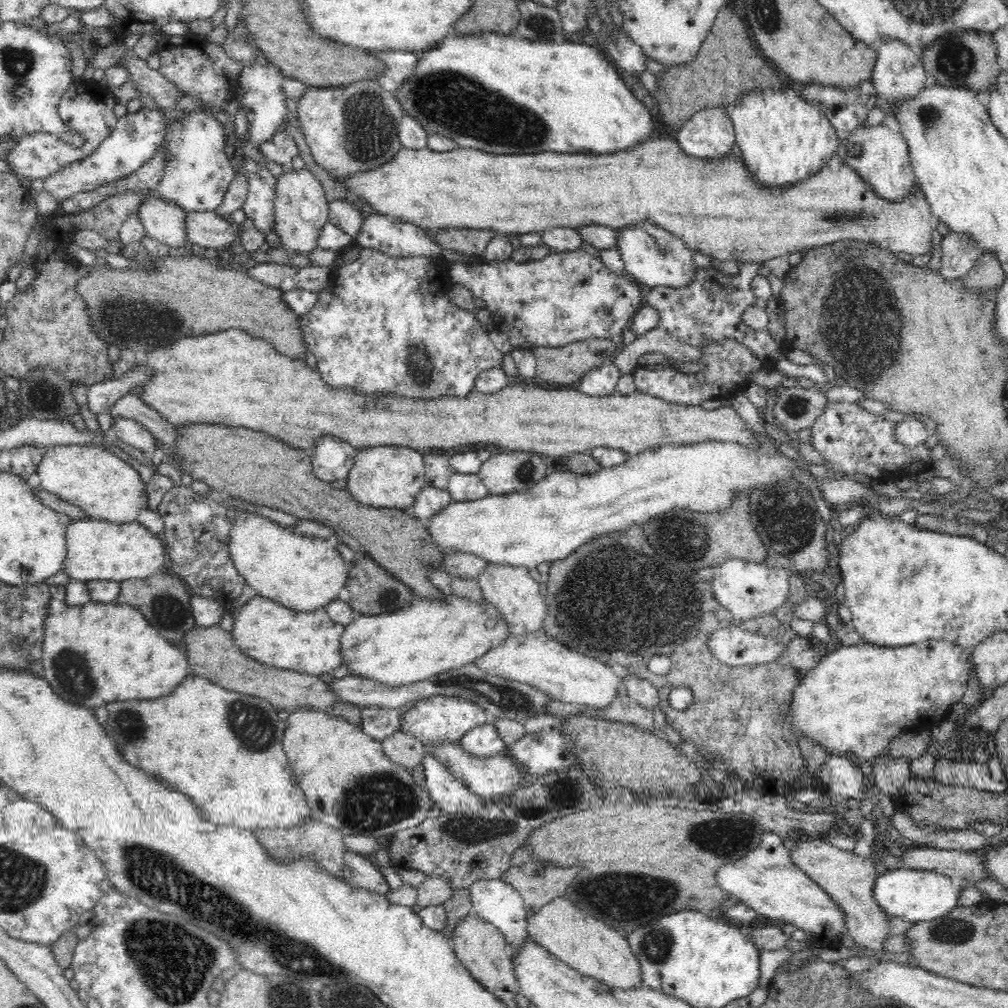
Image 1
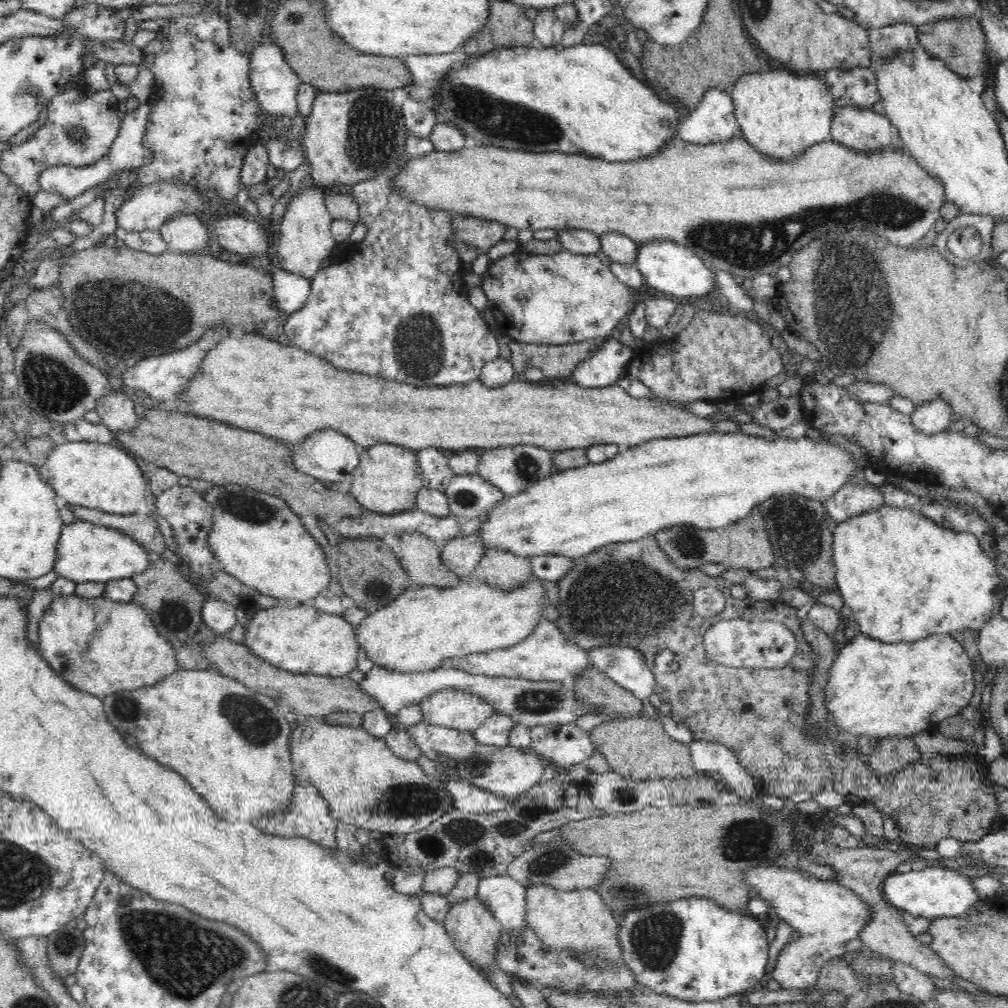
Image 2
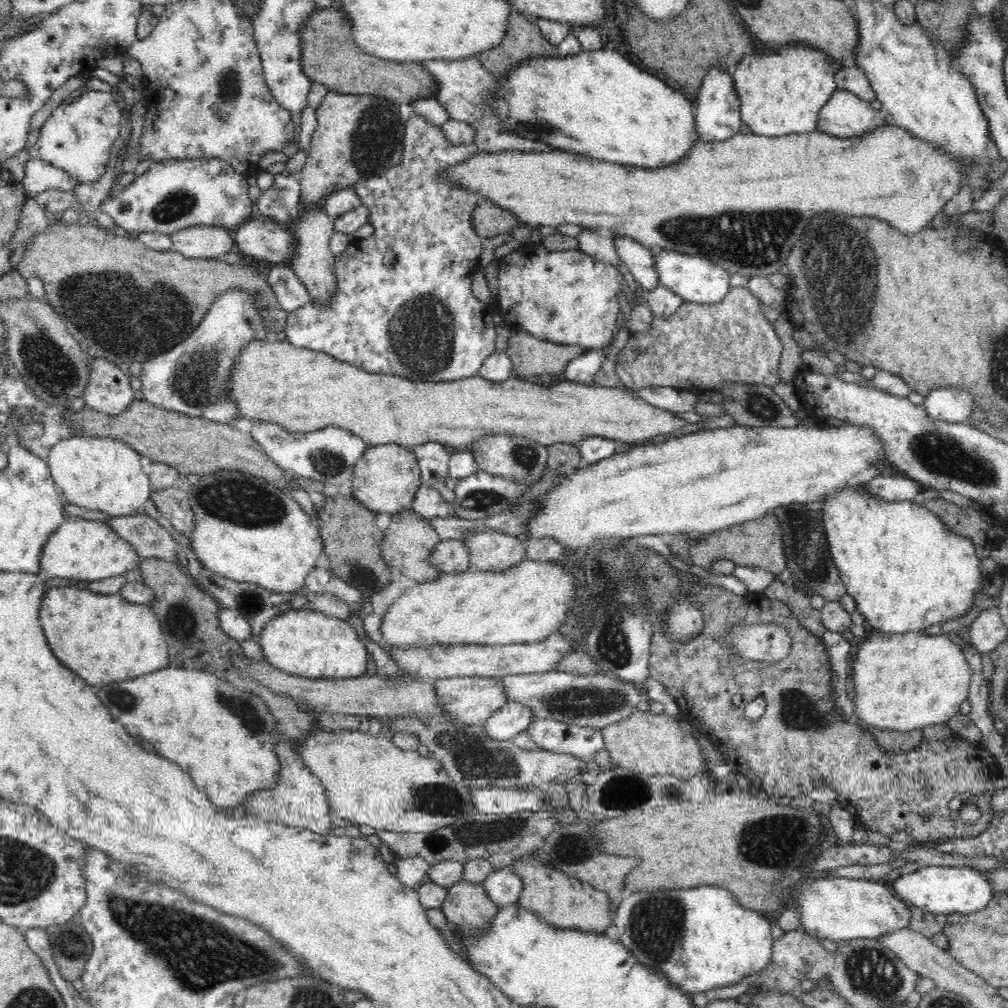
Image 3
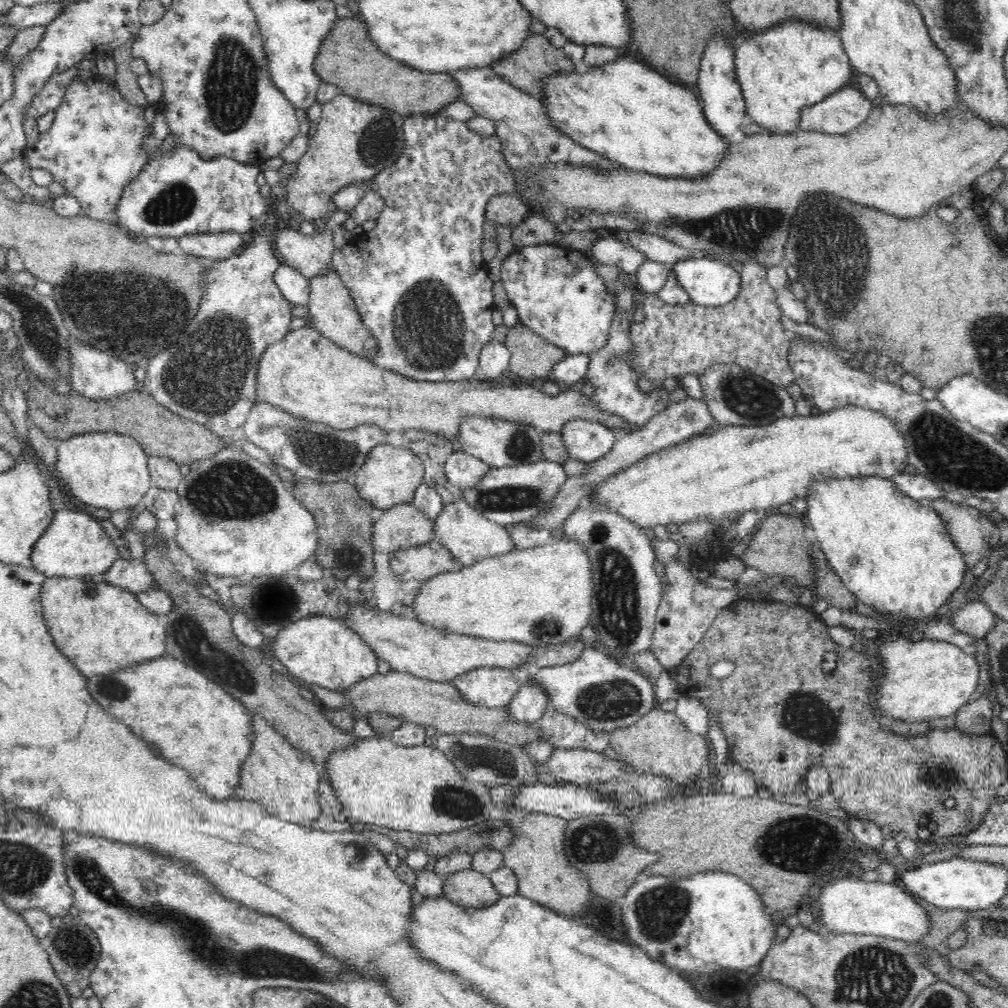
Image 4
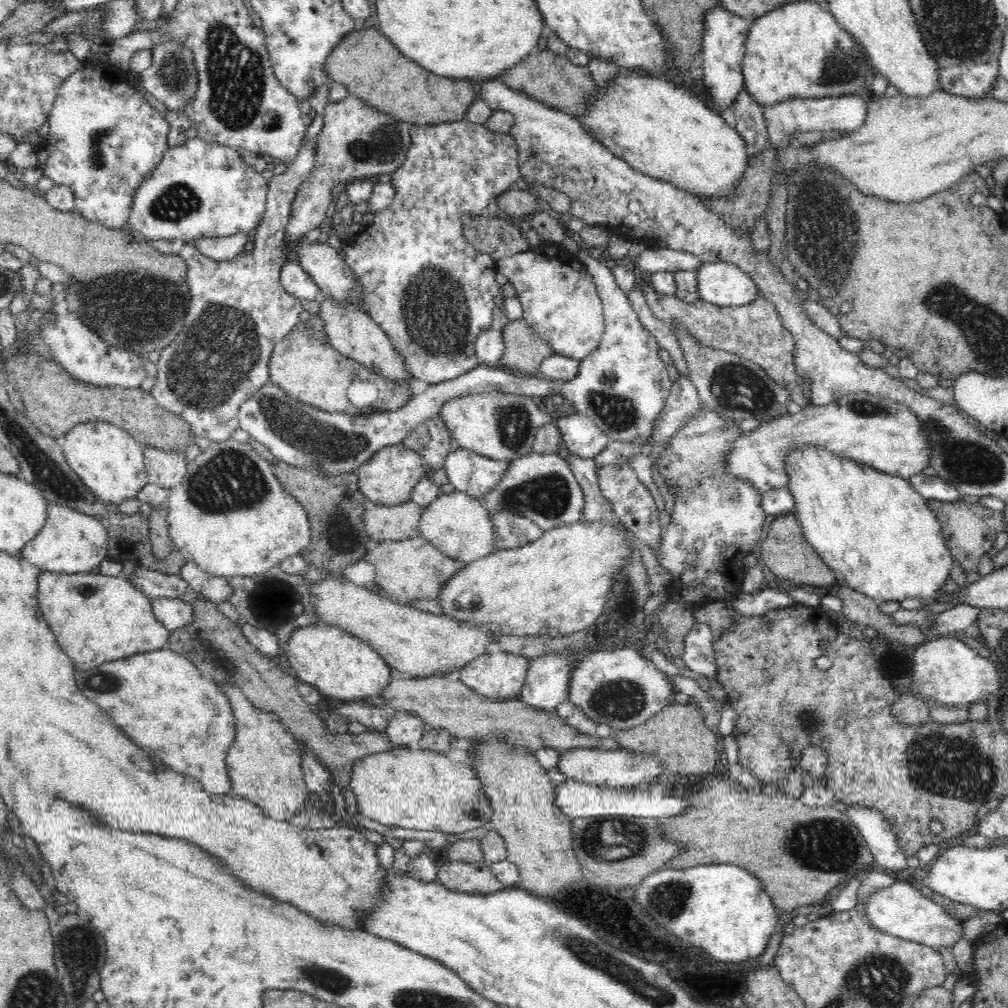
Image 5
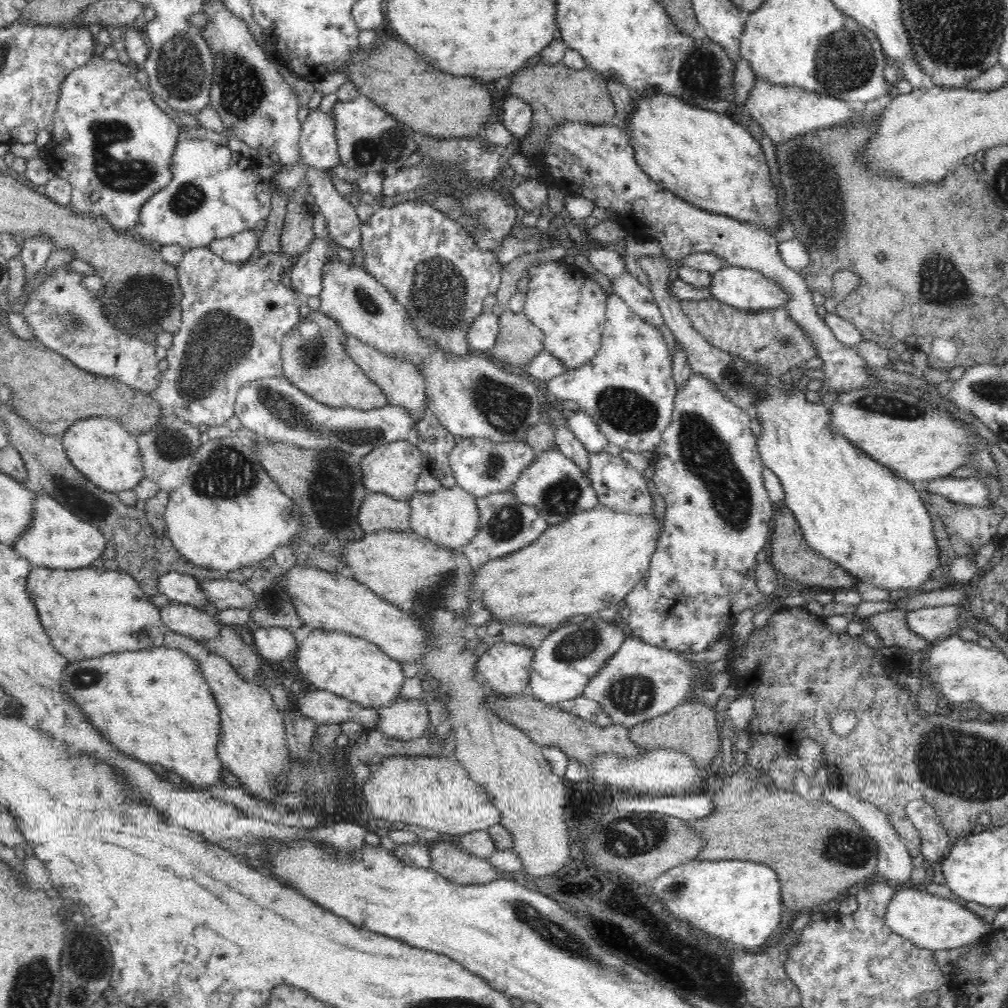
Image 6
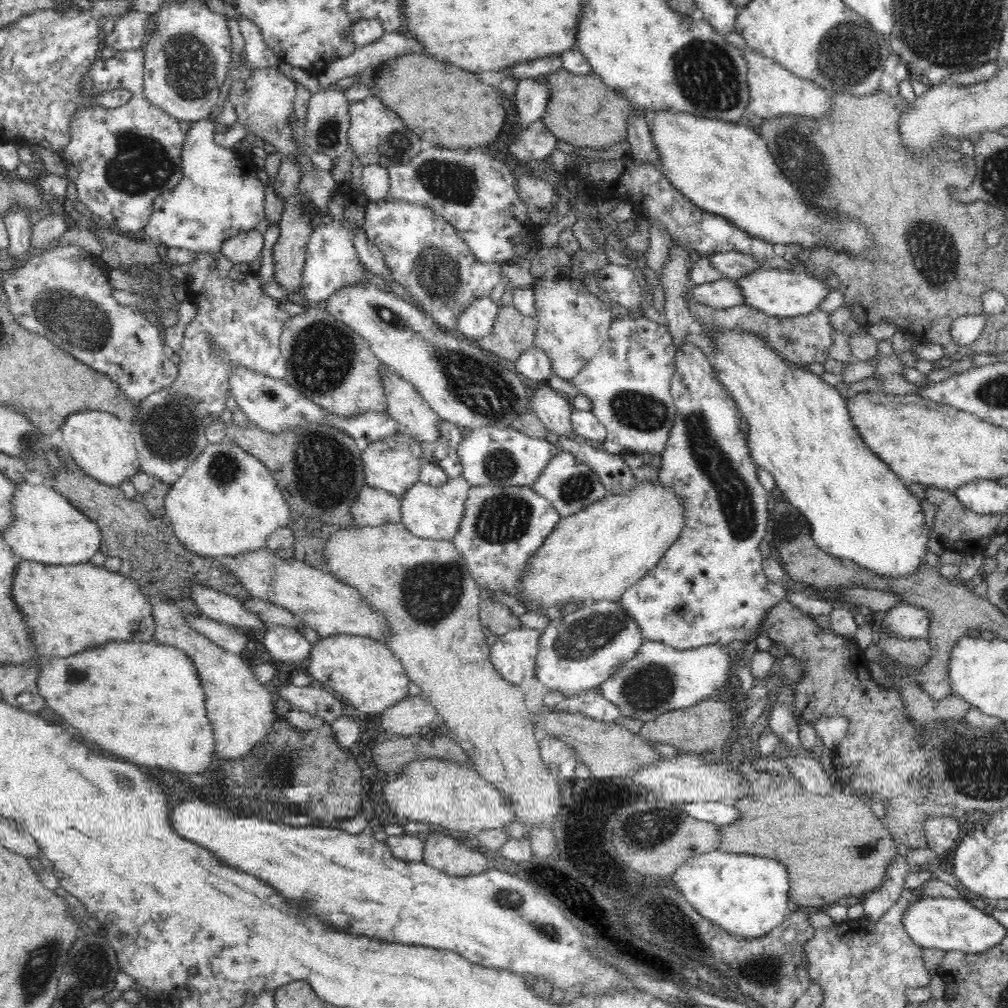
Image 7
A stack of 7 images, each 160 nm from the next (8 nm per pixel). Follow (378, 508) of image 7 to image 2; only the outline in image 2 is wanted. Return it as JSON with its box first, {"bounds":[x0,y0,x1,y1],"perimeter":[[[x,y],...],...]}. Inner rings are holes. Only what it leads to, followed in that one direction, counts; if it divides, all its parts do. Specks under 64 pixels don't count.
{"bounds":[398,533,462,586],"perimeter":[[[404,533],[399,536],[398,542],[398,559],[403,566],[409,581],[413,581],[417,586],[456,586],[457,582],[462,579],[453,572],[450,572],[441,561],[440,550],[434,544],[434,541],[424,534]]]}

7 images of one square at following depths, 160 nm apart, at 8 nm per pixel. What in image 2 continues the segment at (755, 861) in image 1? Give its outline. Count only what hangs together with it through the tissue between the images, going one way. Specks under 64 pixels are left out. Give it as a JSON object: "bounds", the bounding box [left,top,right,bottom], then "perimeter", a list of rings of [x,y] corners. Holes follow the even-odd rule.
{"bounds":[746,864,873,989],"perimeter":[[[781,864],[753,869],[747,874],[746,882],[752,886],[756,896],[771,902],[771,907],[775,909],[777,915],[788,922],[794,931],[801,933],[798,940],[790,940],[789,944],[780,951],[776,965],[771,972],[772,978],[780,981],[784,988],[807,989],[815,986],[819,980],[822,966],[832,958],[841,957],[846,952],[846,942],[859,939],[873,918],[873,904],[868,903],[852,888],[832,879],[820,880],[813,874],[798,869],[790,870]]]}

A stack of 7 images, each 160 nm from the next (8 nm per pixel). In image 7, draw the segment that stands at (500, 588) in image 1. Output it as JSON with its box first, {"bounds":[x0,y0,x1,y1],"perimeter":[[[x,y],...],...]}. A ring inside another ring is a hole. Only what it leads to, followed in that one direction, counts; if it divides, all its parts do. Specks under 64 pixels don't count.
{"bounds":[400,475,470,539],"perimeter":[[[464,475],[449,479],[446,484],[430,485],[422,481],[415,482],[400,497],[401,524],[418,538],[451,539],[458,532],[462,522],[463,506],[470,488],[470,483]]]}

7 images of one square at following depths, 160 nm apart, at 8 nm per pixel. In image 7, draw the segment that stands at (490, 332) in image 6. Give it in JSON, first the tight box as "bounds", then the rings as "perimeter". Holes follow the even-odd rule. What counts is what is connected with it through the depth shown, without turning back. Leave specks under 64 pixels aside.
{"bounds":[456,296,499,343],"perimeter":[[[489,296],[475,298],[458,315],[456,333],[473,343],[485,337],[493,329],[498,307],[499,303],[493,302]]]}

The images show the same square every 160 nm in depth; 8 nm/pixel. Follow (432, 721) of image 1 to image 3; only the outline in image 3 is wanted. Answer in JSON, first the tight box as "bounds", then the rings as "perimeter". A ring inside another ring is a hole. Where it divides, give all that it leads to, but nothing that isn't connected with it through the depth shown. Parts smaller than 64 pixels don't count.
{"bounds":[434,675,508,725],"perimeter":[[[478,675],[465,677],[445,678],[434,682],[437,686],[438,697],[442,705],[453,714],[454,722],[466,725],[476,725],[486,721],[490,716],[501,709],[508,702],[508,691],[502,677],[481,677]]]}

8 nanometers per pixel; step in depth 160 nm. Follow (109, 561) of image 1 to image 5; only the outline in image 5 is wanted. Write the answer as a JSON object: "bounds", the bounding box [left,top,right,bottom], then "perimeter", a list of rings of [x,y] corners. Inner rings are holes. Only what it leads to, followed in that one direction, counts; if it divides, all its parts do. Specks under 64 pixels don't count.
{"bounds":[20,503,108,573],"perimeter":[[[46,503],[46,522],[42,530],[26,543],[20,554],[37,565],[42,571],[55,573],[92,573],[98,569],[102,560],[107,558],[108,532],[106,528],[88,514],[73,508]]]}

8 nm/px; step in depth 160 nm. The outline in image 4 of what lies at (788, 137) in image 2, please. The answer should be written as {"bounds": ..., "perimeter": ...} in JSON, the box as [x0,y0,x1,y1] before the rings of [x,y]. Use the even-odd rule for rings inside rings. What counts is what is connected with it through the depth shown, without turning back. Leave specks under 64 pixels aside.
{"bounds":[735,19,855,132],"perimeter":[[[786,19],[786,22],[780,21],[780,24],[757,33],[738,44],[735,53],[736,74],[745,98],[748,120],[769,132],[794,132],[798,129],[799,112],[803,106],[820,102],[842,87],[851,85],[855,70],[836,29],[820,28],[815,22],[808,22],[808,19]]]}

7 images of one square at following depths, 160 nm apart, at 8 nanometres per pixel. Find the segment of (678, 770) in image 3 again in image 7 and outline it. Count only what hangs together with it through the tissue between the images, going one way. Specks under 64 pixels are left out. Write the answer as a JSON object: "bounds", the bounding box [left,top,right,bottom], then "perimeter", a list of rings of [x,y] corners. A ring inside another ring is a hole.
{"bounds":[639,698,732,756],"perimeter":[[[710,698],[698,702],[696,706],[661,714],[656,720],[645,722],[639,730],[639,735],[651,742],[666,743],[679,749],[681,754],[694,753],[702,756],[726,750],[730,734],[732,734],[732,708],[728,703]]]}

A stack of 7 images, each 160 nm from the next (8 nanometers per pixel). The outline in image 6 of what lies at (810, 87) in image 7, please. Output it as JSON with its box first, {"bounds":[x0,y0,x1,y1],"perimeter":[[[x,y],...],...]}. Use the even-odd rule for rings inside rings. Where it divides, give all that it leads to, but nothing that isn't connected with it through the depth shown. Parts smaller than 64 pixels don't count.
{"bounds":[743,75,855,146],"perimeter":[[[755,75],[754,84],[751,86],[743,108],[745,108],[745,113],[749,114],[749,117],[770,136],[774,146],[796,134],[804,134],[810,130],[828,128],[850,121],[855,112],[848,101],[820,94],[802,86],[778,85],[760,75]]]}

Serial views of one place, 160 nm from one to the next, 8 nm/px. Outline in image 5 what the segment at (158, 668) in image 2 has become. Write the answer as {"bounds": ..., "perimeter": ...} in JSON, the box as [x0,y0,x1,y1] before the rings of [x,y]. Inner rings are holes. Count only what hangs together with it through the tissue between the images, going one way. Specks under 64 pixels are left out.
{"bounds":[37,571,170,670],"perimeter":[[[41,571],[37,578],[39,609],[55,634],[58,646],[66,652],[78,670],[94,668],[106,660],[130,654],[158,650],[169,640],[170,631],[156,618],[150,598],[124,575],[104,576],[92,573],[55,573]]]}

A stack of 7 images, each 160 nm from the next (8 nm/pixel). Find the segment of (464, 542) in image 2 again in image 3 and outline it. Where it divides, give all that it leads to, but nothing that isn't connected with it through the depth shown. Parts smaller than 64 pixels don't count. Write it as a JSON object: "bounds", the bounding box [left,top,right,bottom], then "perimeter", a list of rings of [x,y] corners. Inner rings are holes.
{"bounds":[427,539,470,574],"perimeter":[[[460,539],[438,542],[427,556],[427,562],[440,574],[461,573],[470,568],[467,550]]]}

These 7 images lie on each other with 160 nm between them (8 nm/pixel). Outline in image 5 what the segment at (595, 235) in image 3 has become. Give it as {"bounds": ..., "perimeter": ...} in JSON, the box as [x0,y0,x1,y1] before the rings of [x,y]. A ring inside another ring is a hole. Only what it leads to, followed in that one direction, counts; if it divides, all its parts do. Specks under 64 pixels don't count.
{"bounds":[633,247,704,272],"perimeter":[[[668,247],[639,250],[633,264],[644,272],[678,272],[692,269],[698,271],[704,262],[700,257],[686,251],[675,251]]]}

